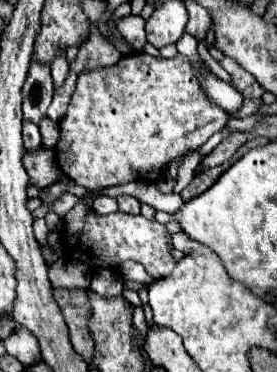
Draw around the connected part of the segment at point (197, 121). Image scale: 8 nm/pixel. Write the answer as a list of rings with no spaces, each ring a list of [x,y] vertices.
[[[133,52],[113,66],[79,74],[69,110],[59,122],[61,138],[55,146],[57,164],[63,174],[87,190],[103,190],[105,186],[123,182],[159,178],[171,158],[205,144],[215,132],[229,124],[229,112],[211,102],[201,84],[205,72],[211,72],[205,60],[199,60],[193,66],[183,54],[167,60]]]

